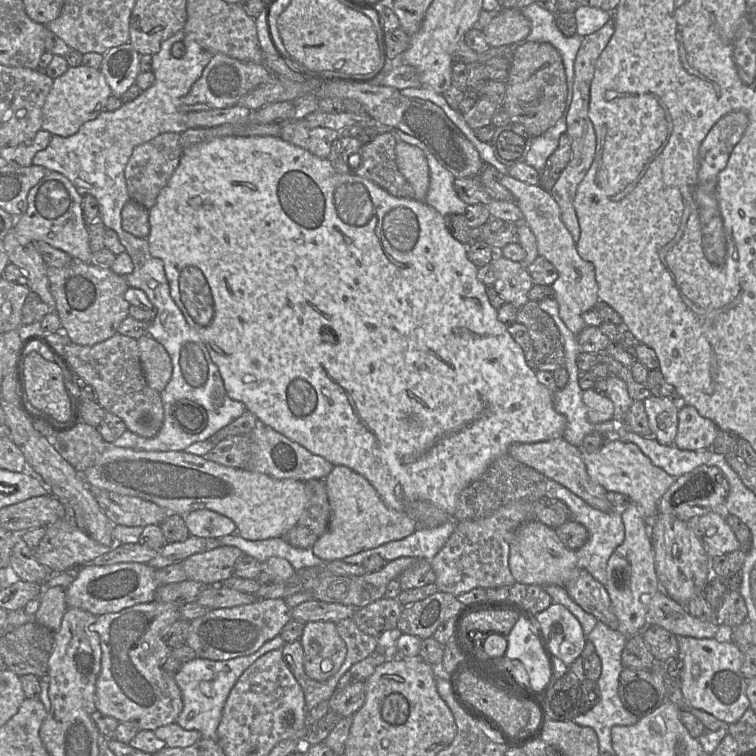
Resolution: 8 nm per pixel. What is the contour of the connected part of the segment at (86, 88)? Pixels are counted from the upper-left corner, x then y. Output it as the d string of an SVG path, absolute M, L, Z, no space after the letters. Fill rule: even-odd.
M84 65L69 67L62 76L53 80L42 111L42 130L62 137L74 135L85 122L106 110L111 95L112 91L100 70Z

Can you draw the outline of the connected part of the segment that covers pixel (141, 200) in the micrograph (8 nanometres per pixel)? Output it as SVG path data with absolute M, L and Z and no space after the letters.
M165 132L152 140L135 147L125 168L125 180L131 200L150 210L156 203L157 197L167 186L171 176L178 167L183 148L180 144L180 134Z

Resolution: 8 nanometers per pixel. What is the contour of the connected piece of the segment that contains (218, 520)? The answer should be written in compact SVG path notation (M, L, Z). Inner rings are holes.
M207 509L192 511L183 519L191 536L221 538L236 532L231 519Z

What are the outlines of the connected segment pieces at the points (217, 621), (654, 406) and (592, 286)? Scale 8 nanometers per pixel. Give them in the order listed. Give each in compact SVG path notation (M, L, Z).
M281 598L258 599L251 604L214 609L190 621L186 645L194 650L197 658L219 661L246 656L278 636L290 620L291 608Z
M651 395L643 401L649 426L661 445L673 445L678 431L677 402Z
M503 174L502 184L514 197L537 242L538 253L550 261L558 271L558 278L551 285L552 297L559 305L559 316L567 328L577 337L585 328L583 313L595 309L599 302L598 284L593 264L583 260L576 243L561 219L559 205L553 196L540 185L530 185L508 174Z

